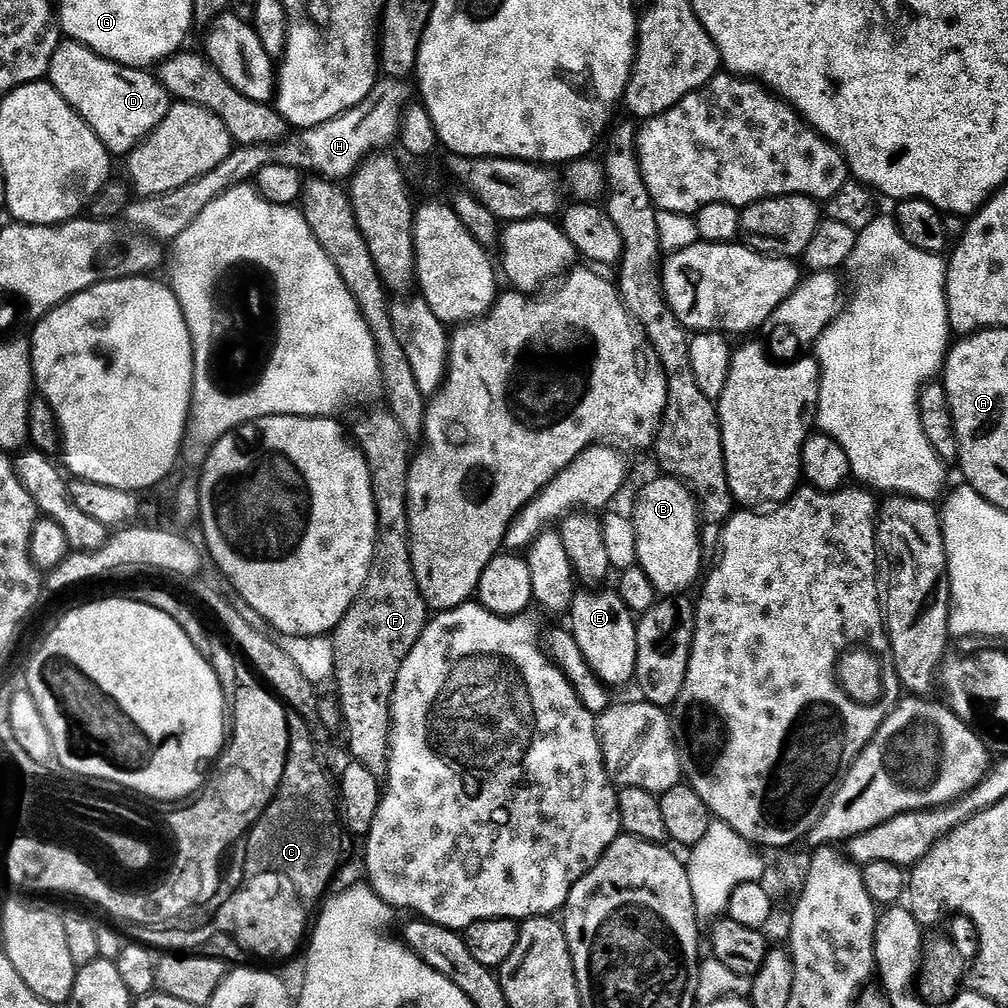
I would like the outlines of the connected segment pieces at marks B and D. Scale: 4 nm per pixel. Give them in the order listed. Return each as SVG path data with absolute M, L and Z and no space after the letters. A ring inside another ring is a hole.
M664 474L661 480L652 480L636 496L636 512L631 513L634 530L638 534L638 566L646 570L646 576L654 582L661 597L679 596L689 591L688 587L699 581L700 567L706 564L702 543L702 517L698 501L692 495L692 489L679 478Z
M65 39L58 50L54 50L46 80L66 98L68 105L88 123L94 134L98 134L108 153L116 158L127 157L168 116L170 97L151 71L116 64L77 40Z

